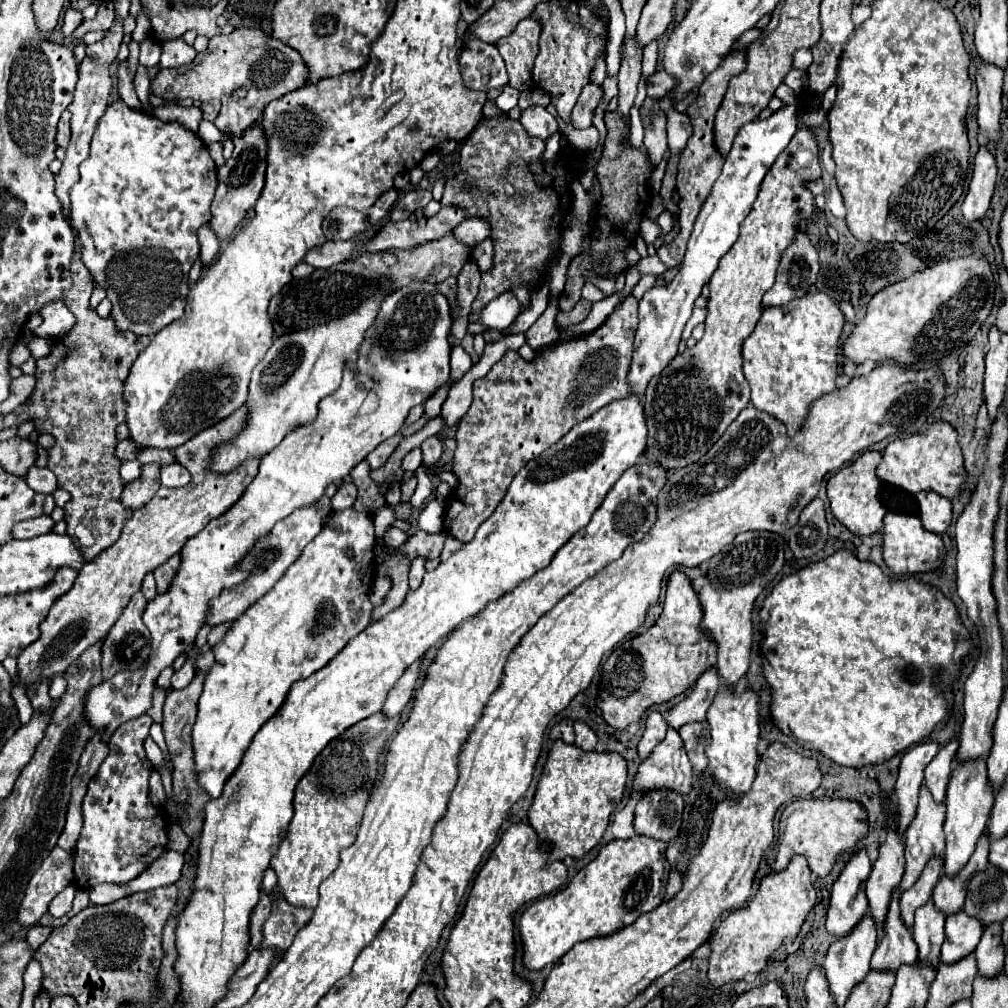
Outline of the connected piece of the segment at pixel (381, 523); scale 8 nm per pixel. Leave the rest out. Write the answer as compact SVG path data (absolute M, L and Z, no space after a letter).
M382 507L382 509L378 509L376 513L374 513L374 523L376 523L376 533L378 535L382 535L388 527L390 527L390 523L394 521L394 515L390 515L390 509L388 507Z

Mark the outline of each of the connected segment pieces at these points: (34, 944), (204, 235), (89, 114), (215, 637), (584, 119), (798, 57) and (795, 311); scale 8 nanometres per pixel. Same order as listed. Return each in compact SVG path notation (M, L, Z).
M34 925L34 927L30 927L30 931L28 931L28 937L26 937L26 941L28 941L28 945L36 951L48 937L50 937L50 931L52 929L48 929L48 927L42 927L42 925Z
M208 225L200 227L198 237L200 237L200 261L202 261L202 267L208 267L214 261L216 253L220 251L220 241L216 241L212 233L208 233Z
M114 21L114 27L110 27L110 33L98 41L86 47L86 57L84 61L78 65L78 83L76 83L76 91L74 91L74 101L70 103L68 111L72 113L72 139L68 145L68 155L64 159L62 171L56 175L56 195L60 197L62 205L64 205L64 215L68 215L68 189L78 181L78 165L88 157L90 151L90 141L96 129L98 119L104 115L104 109L108 105L108 97L110 97L110 89L112 89L112 77L110 77L110 65L114 63L118 49L122 43L122 23Z
M232 621L230 623L222 623L222 625L216 625L214 629L212 629L212 633L208 635L208 645L216 645L218 641L222 641L224 637L226 637L226 633L228 633L228 629L232 627Z
M588 83L582 89L582 93L580 93L580 97L578 97L578 101L572 109L572 125L576 129L586 129L586 127L592 125L592 111L596 109L600 97L602 97L602 87L600 85Z
M800 49L800 51L794 55L794 69L807 70L810 63L812 63L812 53L810 53L810 50L804 49L804 51L802 51L802 49Z
M812 293L784 307L764 309L754 333L744 341L744 375L752 389L752 403L778 417L790 437L802 429L812 403L836 391L838 341L844 323L844 313L826 293Z

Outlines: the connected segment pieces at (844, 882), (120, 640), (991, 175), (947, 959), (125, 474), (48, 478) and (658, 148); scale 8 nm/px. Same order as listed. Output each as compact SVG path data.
M862 849L846 863L842 875L836 879L826 919L826 931L832 937L846 937L868 913L868 899L864 889L870 871L870 859Z
M142 591L132 595L132 599L126 605L126 609L122 611L120 619L114 623L108 637L104 639L104 643L102 643L102 677L104 679L112 677L116 671L138 669L148 659L148 655L150 655L150 633L148 633L148 629L142 621L144 605L146 605L146 597L142 595Z
M980 147L974 159L974 173L968 187L968 195L962 203L962 213L966 221L980 221L988 207L990 199L994 195L996 185L996 161L988 147Z
M964 911L946 917L946 941L942 945L940 963L950 965L974 953L982 931L982 925L978 921L972 921L972 917L968 917Z
M134 459L134 461L124 461L124 463L122 463L122 467L120 467L120 477L122 477L124 483L134 481L138 475L140 475L140 461Z
M32 467L26 473L26 481L30 485L30 489L34 489L36 493L54 493L58 487L58 481L54 477L54 473L46 467Z
M660 117L654 121L654 125L648 129L644 125L644 147L648 149L648 157L652 161L652 167L656 167L664 153L666 153L666 119Z

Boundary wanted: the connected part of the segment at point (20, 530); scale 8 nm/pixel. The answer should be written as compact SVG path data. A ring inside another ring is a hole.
M36 517L28 521L20 521L20 525L16 525L16 539L32 539L32 537L50 533L52 527L54 527L52 517Z

